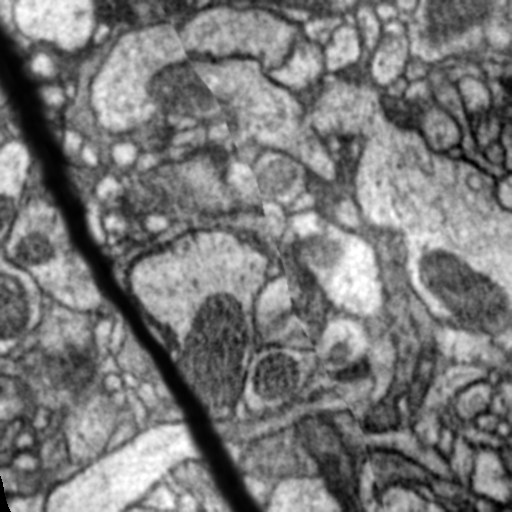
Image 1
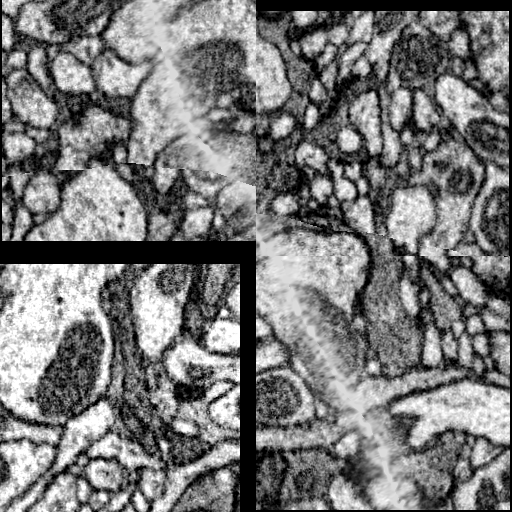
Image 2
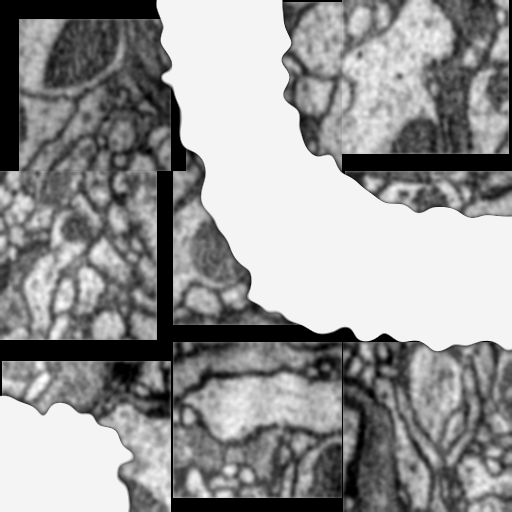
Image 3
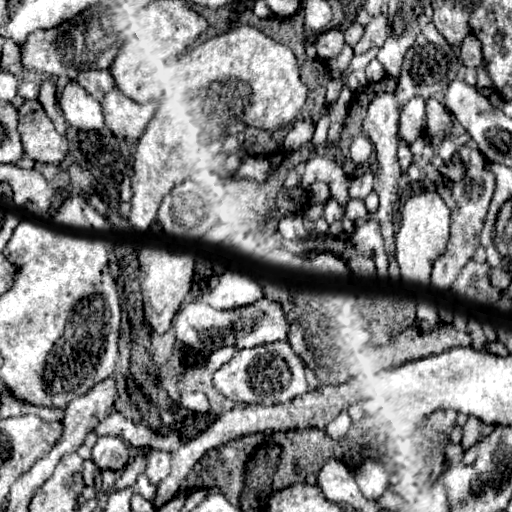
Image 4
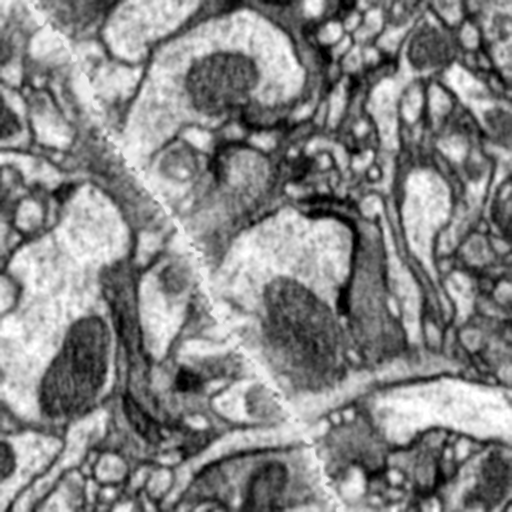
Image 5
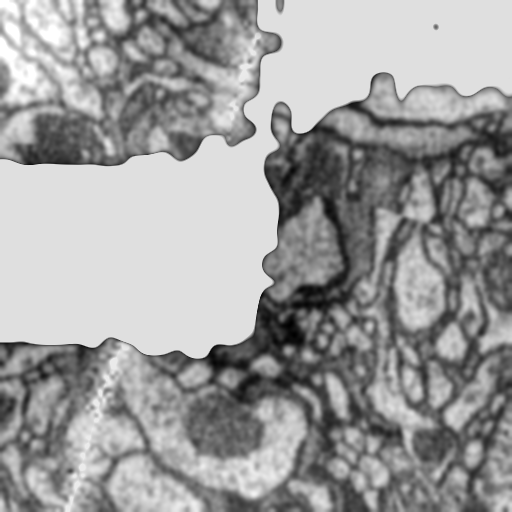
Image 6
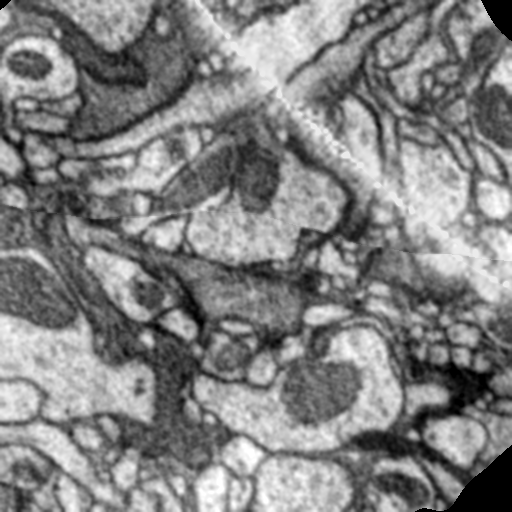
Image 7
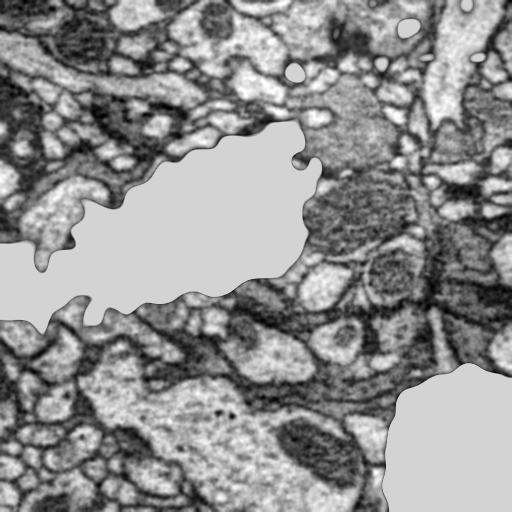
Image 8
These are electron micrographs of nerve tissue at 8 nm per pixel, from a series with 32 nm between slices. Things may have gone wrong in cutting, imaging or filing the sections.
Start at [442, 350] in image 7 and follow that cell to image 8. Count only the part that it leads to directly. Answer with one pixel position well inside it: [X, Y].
[52, 148]

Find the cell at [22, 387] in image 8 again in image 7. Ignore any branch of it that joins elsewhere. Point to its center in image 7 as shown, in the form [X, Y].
[240, 492]

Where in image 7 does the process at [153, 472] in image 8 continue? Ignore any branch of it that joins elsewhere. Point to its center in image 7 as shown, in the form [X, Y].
[88, 436]

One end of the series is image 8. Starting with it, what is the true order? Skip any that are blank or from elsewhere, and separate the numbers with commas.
8, 1, 2, 4, 5, 6, 3, 7

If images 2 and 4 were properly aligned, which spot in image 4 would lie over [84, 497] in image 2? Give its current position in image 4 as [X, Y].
[89, 477]

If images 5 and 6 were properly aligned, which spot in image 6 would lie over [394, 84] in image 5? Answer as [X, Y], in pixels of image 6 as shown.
[396, 412]

